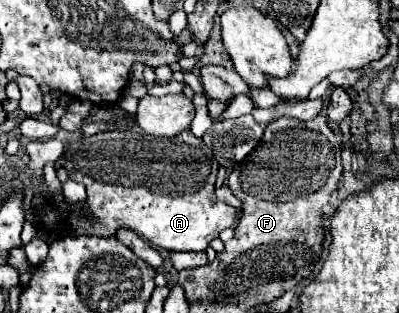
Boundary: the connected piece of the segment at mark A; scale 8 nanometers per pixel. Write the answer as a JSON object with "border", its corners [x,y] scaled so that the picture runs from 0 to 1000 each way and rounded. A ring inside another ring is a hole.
{"border":[[[268,419],[268,425],[243,425],[233,438],[208,438],[188,457],[173,463],[168,489],[163,489],[163,527],[158,527],[178,572],[183,578],[198,578],[218,597],[218,655],[228,668],[228,712],[223,700],[213,700],[213,712],[188,712],[188,744],[193,751],[288,751],[288,738],[298,725],[318,725],[318,732],[333,732],[343,751],[363,757],[378,783],[388,789],[404,789],[404,796],[424,796],[424,802],[514,802],[524,789],[524,776],[549,757],[549,744],[569,725],[584,725],[589,700],[594,700],[594,668],[549,642],[539,629],[539,565],[544,565],[544,540],[549,540],[549,521],[539,508],[539,495],[524,482],[524,470],[514,470],[514,457],[504,444],[494,444],[479,419],[454,419],[449,431],[439,438],[383,438],[383,431],[368,431],[368,425],[353,425],[353,419]]]}

